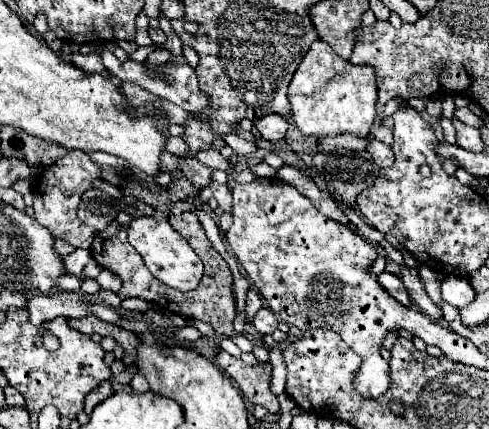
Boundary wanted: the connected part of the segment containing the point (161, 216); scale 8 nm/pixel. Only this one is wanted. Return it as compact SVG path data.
M173 172L173 183L169 186L167 192L161 192L161 194L151 194L149 190L141 188L141 184L137 180L127 180L123 178L123 194L125 196L135 196L137 200L143 200L145 204L153 206L155 208L155 214L153 216L143 216L143 218L135 218L129 226L129 242L131 246L141 254L141 258L145 260L145 266L149 268L149 272L159 278L163 284L171 286L171 288L177 288L177 290L193 290L201 276L203 276L203 262L199 260L199 256L195 254L187 240L183 238L173 227L167 222L167 216L170 216L170 208L172 204L179 201L185 201L197 208L202 207L202 203L197 199L194 199L199 190L193 188L193 185L185 178L181 176L181 172Z

